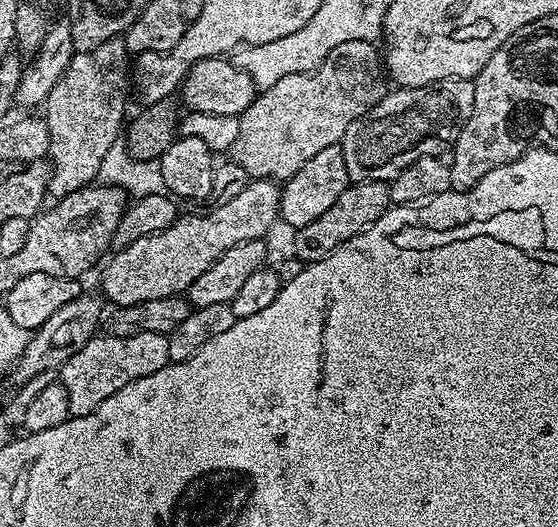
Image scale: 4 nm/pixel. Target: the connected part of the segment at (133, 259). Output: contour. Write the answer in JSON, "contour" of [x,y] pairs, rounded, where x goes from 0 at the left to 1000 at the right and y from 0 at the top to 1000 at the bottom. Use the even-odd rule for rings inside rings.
{"contour":[[[487,340],[448,342],[446,353],[428,362],[421,378],[407,378],[407,385],[382,393],[376,404],[367,404],[362,412],[319,410],[305,435],[272,442],[256,454],[242,454],[242,461],[235,461],[224,472],[208,474],[188,510],[188,520],[181,526],[179,554],[190,565],[195,562],[204,571],[201,577],[210,583],[256,575],[263,567],[292,567],[330,558],[342,545],[342,537],[349,537],[349,529],[357,529],[357,522],[364,522],[364,514],[371,514],[371,507],[378,507],[378,499],[392,491],[392,484],[414,476],[414,469],[428,461],[470,455],[477,448],[473,442],[489,425],[498,425],[502,393],[504,362],[498,345]]]}

